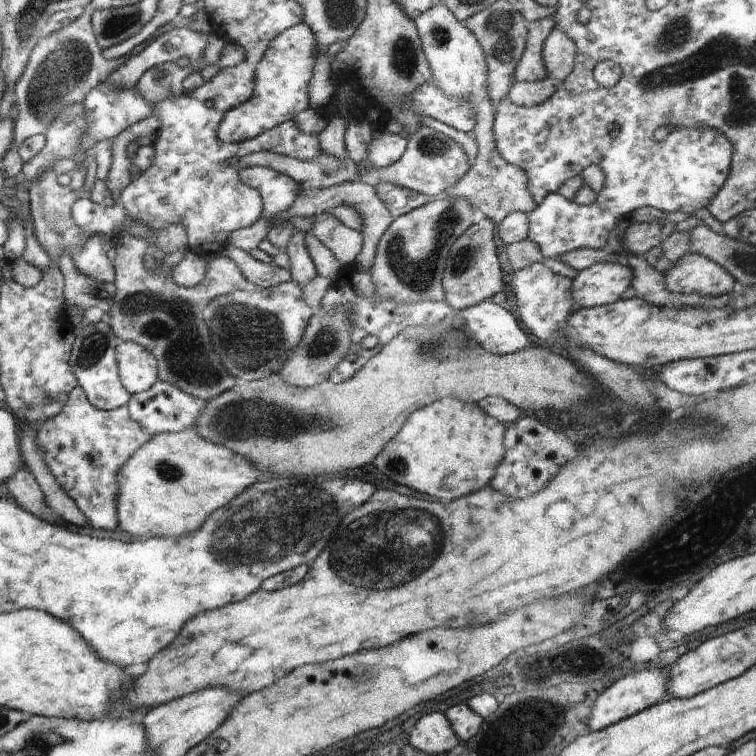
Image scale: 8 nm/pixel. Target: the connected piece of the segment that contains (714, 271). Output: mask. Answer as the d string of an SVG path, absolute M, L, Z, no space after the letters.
M688 253L673 262L672 268L664 272L665 285L670 293L698 293L702 296L721 297L733 291L733 276L713 260L698 253Z

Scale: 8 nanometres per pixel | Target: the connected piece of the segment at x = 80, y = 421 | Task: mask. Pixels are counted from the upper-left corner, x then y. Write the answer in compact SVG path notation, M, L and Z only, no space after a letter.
M80 385L73 388L62 412L42 423L37 434L37 441L45 452L45 459L50 472L58 481L61 489L76 503L90 526L92 528L102 528L102 530L115 530L118 526L118 471L136 452L136 449L140 448L149 438L150 434L144 432L141 425L130 418L128 405L111 411L100 410L90 404L84 389Z

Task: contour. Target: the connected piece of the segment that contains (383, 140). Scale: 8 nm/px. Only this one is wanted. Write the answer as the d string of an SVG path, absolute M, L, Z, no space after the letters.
M382 123L380 126L382 137L368 143L366 156L362 158L361 166L358 167L359 174L361 174L362 168L372 170L376 167L387 167L394 164L397 160L400 160L407 147L408 137L388 133L383 130Z

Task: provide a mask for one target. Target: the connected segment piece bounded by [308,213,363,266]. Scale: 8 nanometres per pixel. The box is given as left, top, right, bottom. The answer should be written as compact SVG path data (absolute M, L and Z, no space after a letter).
M322 213L312 220L312 228L308 231L312 241L329 248L342 266L354 263L363 245L362 233L343 225L333 214Z

